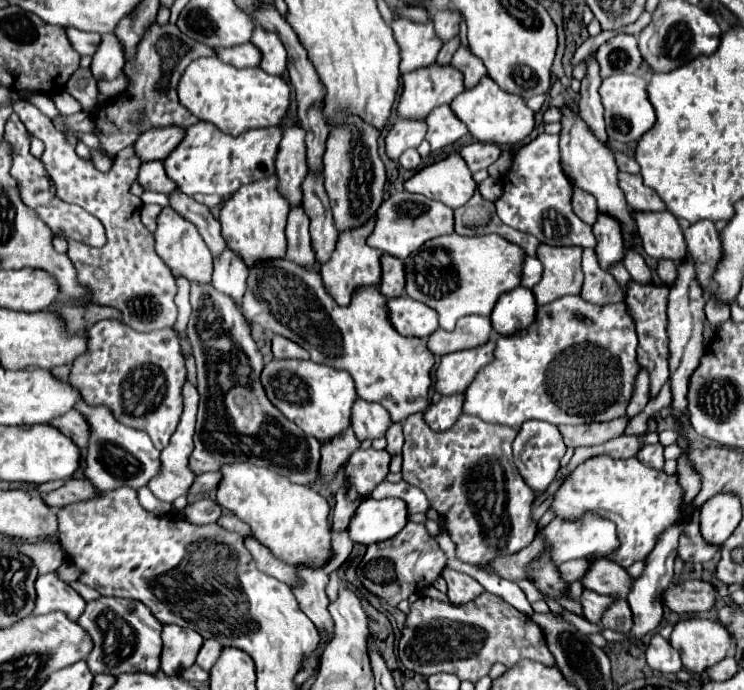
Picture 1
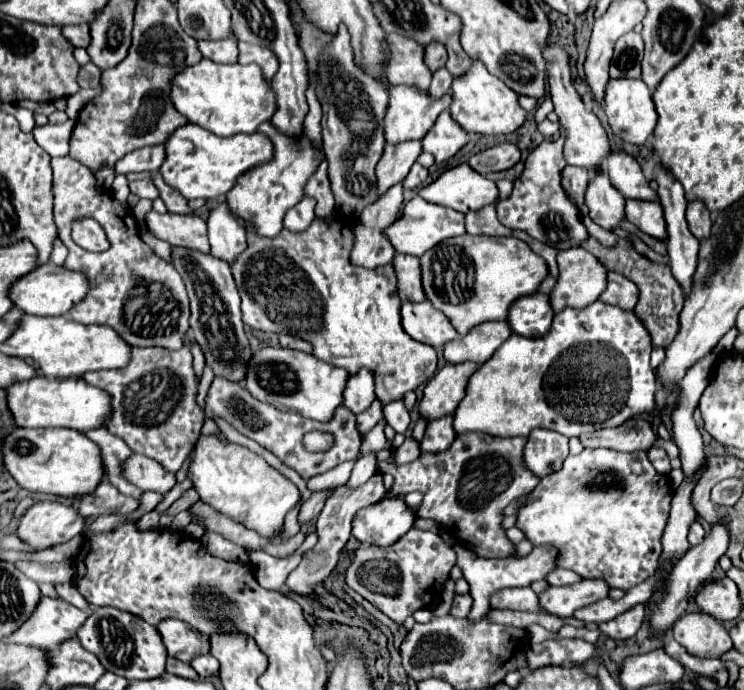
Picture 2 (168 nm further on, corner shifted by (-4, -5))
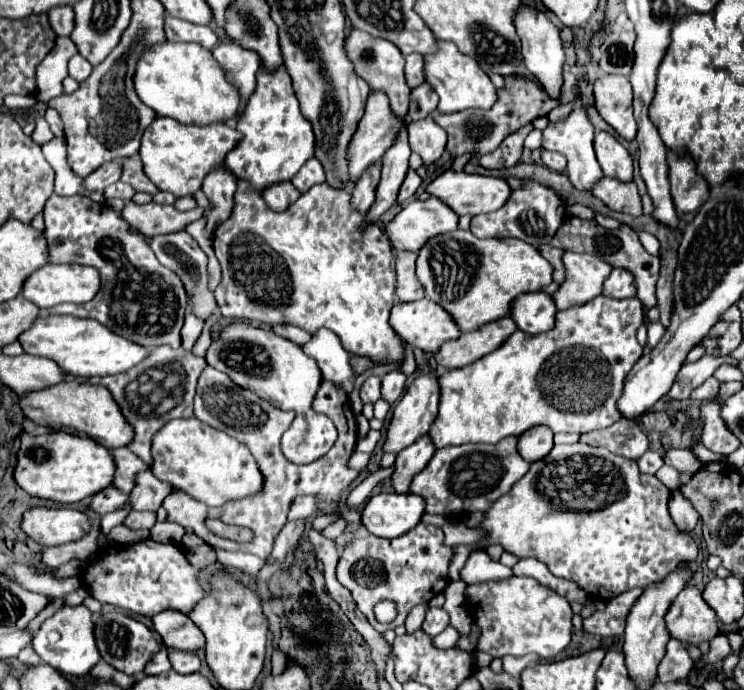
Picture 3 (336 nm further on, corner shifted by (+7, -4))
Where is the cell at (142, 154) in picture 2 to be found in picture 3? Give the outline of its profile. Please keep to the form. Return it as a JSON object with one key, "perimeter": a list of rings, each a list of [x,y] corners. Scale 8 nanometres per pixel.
{"perimeter":[[[110,162],[110,164],[98,166],[88,178],[84,178],[82,180],[82,190],[102,192],[106,186],[118,182],[118,178],[120,178],[120,166],[116,166],[116,162]]]}

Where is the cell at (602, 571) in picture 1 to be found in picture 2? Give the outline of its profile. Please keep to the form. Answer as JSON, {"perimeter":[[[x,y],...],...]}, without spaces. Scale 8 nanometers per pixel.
{"perimeter":[[[581,579],[579,583],[569,587],[549,587],[539,595],[539,605],[551,615],[571,617],[575,609],[605,599],[607,589],[609,587],[603,579]]]}

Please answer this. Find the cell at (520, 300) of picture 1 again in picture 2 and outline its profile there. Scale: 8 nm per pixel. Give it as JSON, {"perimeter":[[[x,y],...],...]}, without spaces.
{"perimeter":[[[543,293],[523,295],[523,299],[515,299],[507,315],[511,331],[523,337],[543,337],[549,331],[551,321],[553,311],[549,305],[549,297]]]}

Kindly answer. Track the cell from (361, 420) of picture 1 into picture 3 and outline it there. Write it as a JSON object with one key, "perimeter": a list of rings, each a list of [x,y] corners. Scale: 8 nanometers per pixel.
{"perimeter":[[[320,328],[312,334],[310,342],[306,342],[302,346],[302,350],[316,360],[320,372],[322,372],[322,378],[328,378],[332,382],[340,382],[340,386],[344,386],[344,390],[352,392],[352,368],[348,364],[348,352],[344,350],[340,338],[326,330],[326,328]]]}

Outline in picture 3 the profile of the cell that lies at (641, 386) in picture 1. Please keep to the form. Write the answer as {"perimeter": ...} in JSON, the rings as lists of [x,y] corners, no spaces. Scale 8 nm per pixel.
{"perimeter":[[[644,308],[643,315],[644,315],[644,322],[647,325],[647,348],[652,349],[661,339],[663,334],[665,333],[665,327],[660,323],[652,323],[647,318],[648,310]]]}

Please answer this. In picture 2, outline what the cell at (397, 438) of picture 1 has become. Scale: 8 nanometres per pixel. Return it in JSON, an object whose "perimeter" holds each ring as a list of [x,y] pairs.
{"perimeter":[[[403,401],[401,403],[393,403],[393,405],[387,405],[385,407],[385,419],[395,429],[395,433],[405,435],[407,427],[409,427],[409,413],[403,407]]]}

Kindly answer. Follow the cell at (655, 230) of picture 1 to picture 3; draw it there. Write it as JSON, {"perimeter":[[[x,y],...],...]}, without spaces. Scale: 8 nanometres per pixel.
{"perimeter":[[[604,176],[592,186],[592,194],[614,212],[636,214],[636,216],[642,214],[640,194],[634,182],[620,182],[616,178]]]}

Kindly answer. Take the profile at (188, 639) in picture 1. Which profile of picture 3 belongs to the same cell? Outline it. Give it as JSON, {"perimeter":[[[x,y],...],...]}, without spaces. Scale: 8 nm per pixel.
{"perimeter":[[[164,610],[152,616],[152,622],[154,622],[154,630],[162,636],[166,646],[186,650],[186,652],[204,648],[206,642],[204,634],[186,614],[178,610]]]}

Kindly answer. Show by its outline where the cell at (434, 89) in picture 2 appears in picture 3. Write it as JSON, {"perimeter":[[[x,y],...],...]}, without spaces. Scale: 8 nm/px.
{"perimeter":[[[424,82],[422,86],[418,86],[416,90],[410,92],[410,112],[408,118],[410,120],[422,120],[426,116],[430,116],[436,110],[436,92],[432,92],[432,88]]]}

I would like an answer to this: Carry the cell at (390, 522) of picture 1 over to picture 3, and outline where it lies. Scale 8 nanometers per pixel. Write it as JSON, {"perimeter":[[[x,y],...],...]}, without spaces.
{"perimeter":[[[376,494],[366,502],[362,522],[380,538],[396,538],[418,526],[426,512],[426,502],[418,494]]]}

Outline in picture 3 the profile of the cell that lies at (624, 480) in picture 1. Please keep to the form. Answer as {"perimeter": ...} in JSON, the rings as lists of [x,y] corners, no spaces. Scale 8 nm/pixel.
{"perimeter":[[[576,442],[576,444],[556,444],[552,448],[552,452],[544,458],[544,460],[536,460],[530,464],[530,470],[524,478],[520,478],[512,490],[504,496],[500,496],[486,512],[484,512],[484,520],[482,524],[478,526],[480,530],[486,532],[486,538],[474,546],[454,546],[454,556],[450,560],[450,580],[458,580],[458,572],[460,568],[466,564],[468,556],[474,552],[474,550],[484,550],[488,548],[490,544],[500,544],[506,552],[514,554],[516,558],[536,558],[540,562],[544,562],[548,566],[548,570],[558,576],[558,578],[566,578],[566,580],[574,580],[588,596],[592,596],[594,600],[610,600],[630,588],[636,588],[636,586],[648,586],[648,584],[654,584],[654,582],[662,582],[672,570],[680,568],[680,566],[688,566],[696,560],[696,554],[698,554],[698,546],[696,542],[692,540],[692,536],[688,532],[680,532],[676,528],[676,524],[672,522],[670,514],[668,514],[668,502],[670,499],[670,490],[656,478],[656,476],[648,476],[648,474],[642,474],[638,470],[638,464],[634,460],[628,460],[628,458],[622,458],[622,456],[616,456],[612,454],[610,450],[604,450],[604,448],[596,448],[596,446],[588,446],[588,444],[582,444],[582,442]]]}

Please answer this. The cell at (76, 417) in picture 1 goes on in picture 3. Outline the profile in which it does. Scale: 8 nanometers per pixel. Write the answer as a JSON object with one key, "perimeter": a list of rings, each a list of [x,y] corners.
{"perimeter":[[[116,448],[112,450],[112,456],[116,460],[116,478],[114,478],[114,486],[118,490],[124,490],[126,494],[132,492],[134,484],[136,484],[136,476],[144,470],[148,470],[148,464],[142,462],[134,452],[130,452],[128,448]]]}

